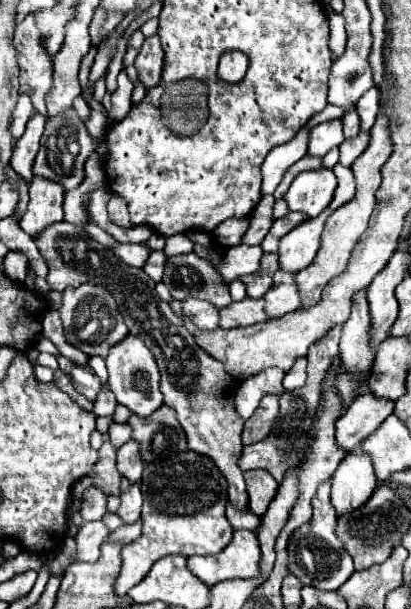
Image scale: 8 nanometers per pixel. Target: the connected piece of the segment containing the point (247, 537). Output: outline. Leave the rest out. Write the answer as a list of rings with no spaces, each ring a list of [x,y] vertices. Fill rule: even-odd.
[[[233,531],[231,543],[219,555],[193,555],[187,557],[189,571],[199,577],[207,587],[227,579],[257,577],[259,541],[253,531]]]

